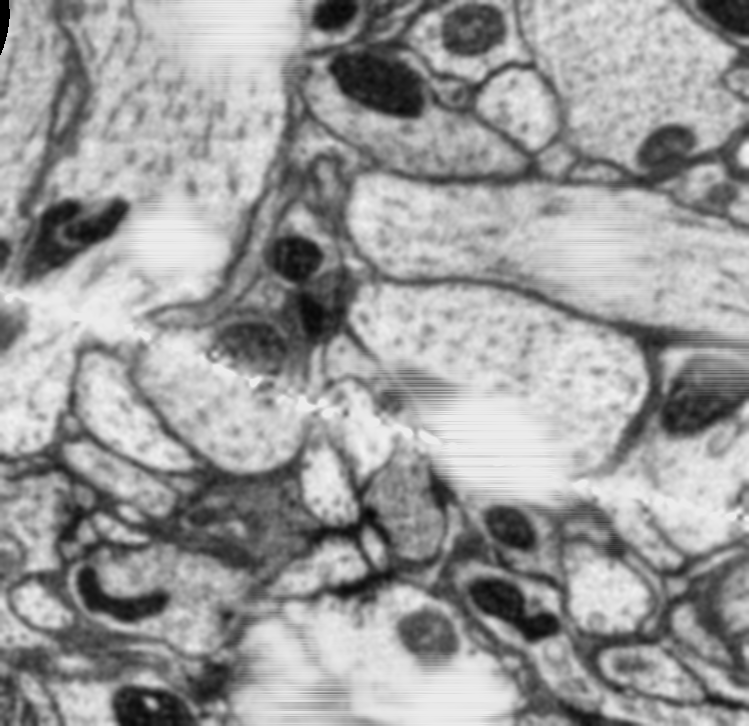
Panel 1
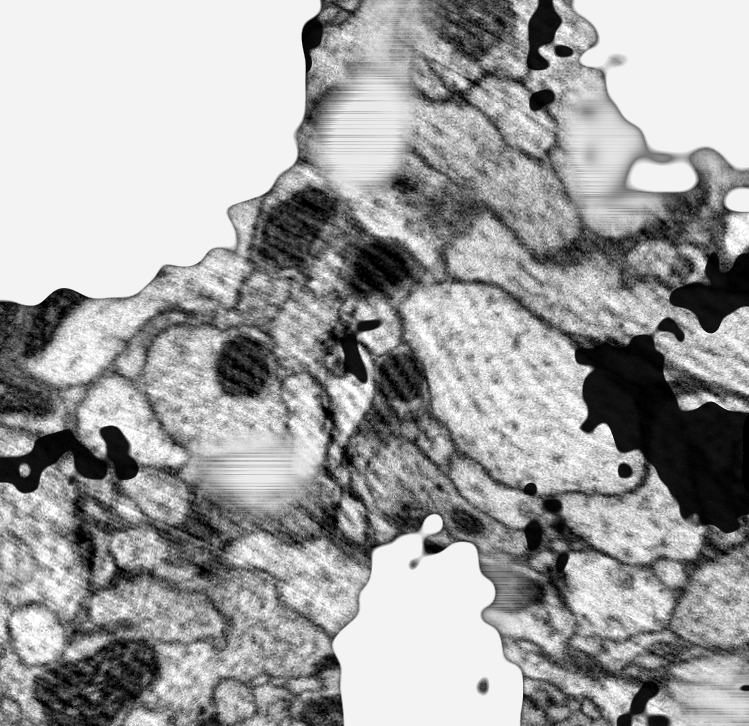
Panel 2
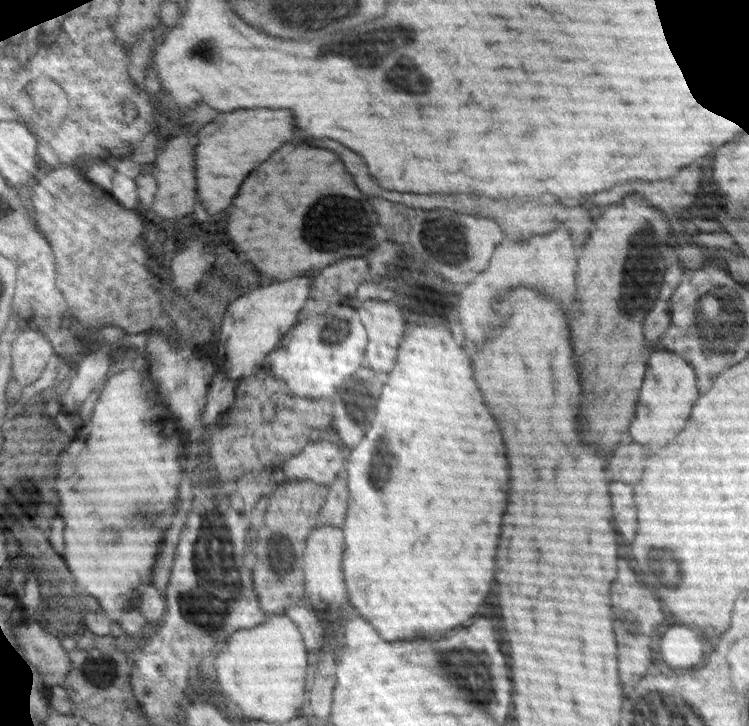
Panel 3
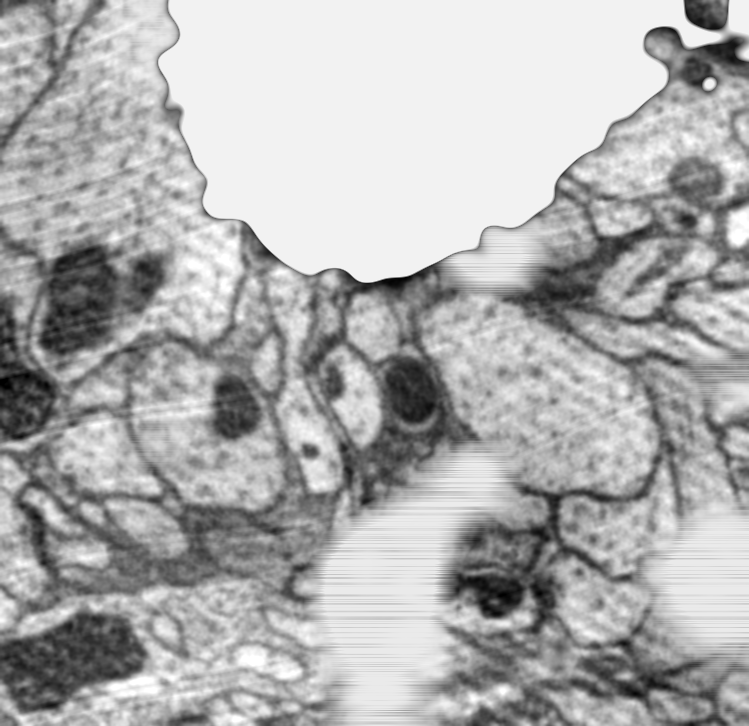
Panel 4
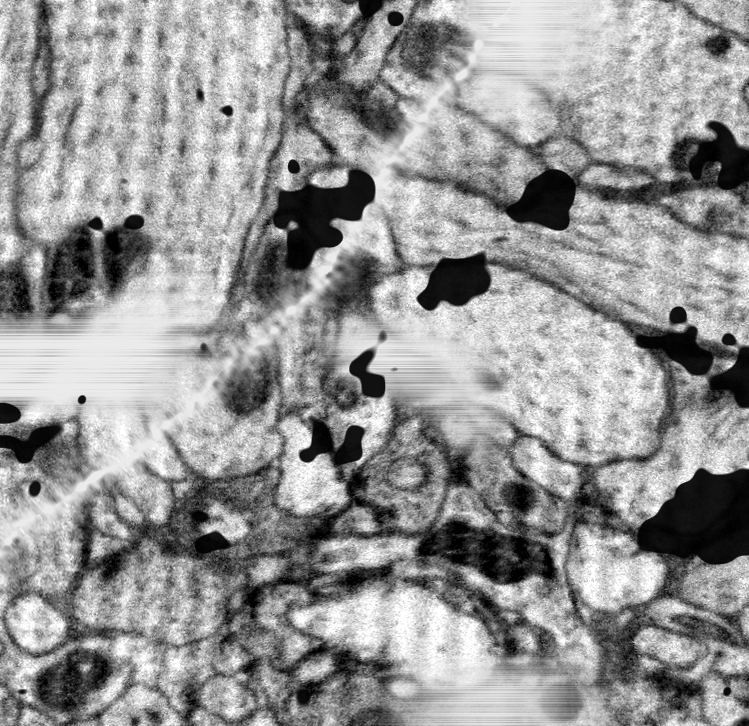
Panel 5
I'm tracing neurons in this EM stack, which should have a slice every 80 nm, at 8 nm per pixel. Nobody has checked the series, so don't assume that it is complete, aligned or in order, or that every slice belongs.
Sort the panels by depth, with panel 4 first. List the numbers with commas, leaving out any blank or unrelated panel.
4, 2, 5, 3, 1

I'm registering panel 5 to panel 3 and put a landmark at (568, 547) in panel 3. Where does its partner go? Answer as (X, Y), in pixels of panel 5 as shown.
(629, 243)

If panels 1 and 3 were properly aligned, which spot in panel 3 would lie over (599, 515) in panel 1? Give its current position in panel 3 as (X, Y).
(328, 630)

